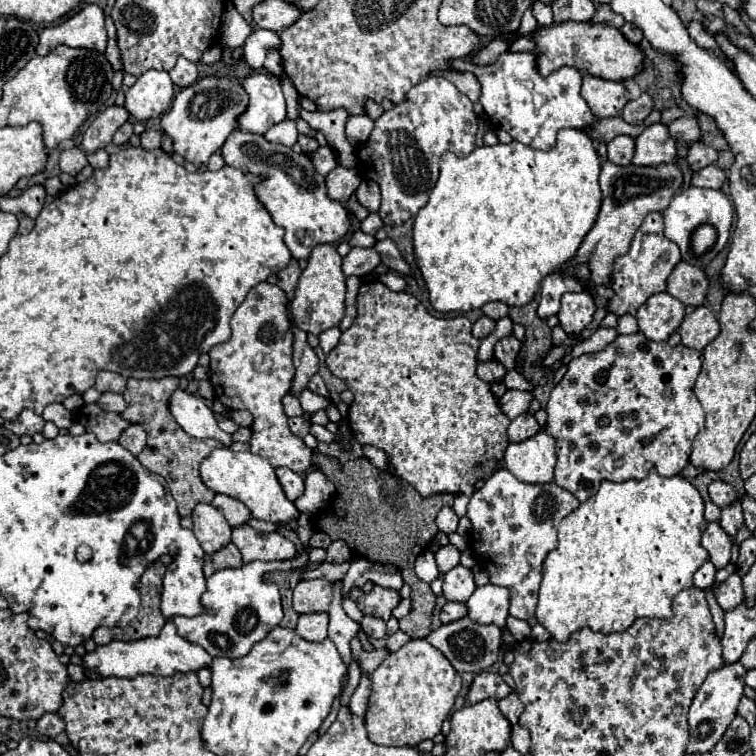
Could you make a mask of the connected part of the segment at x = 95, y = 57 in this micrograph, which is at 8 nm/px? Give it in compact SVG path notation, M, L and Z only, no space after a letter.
M57 47L49 55L35 55L13 79L3 85L3 103L9 107L9 125L27 125L29 121L39 121L43 125L43 139L47 149L55 149L61 141L71 139L81 123L95 111L99 111L111 97L111 77L113 69L103 53L89 49L71 49Z

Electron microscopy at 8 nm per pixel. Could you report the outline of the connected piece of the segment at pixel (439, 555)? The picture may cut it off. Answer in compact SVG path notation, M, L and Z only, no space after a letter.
M445 545L441 547L437 553L435 553L435 559L437 559L437 567L441 573L447 573L449 569L457 567L459 565L459 557L461 557L461 551L455 547L455 545Z

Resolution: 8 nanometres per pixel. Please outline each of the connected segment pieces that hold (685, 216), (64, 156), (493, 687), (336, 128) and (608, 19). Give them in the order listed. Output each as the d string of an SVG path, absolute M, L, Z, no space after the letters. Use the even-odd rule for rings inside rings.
M689 187L689 189L683 189L679 195L675 195L671 199L671 205L663 211L663 217L665 217L665 237L671 239L673 243L679 245L681 249L681 255L683 255L683 261L691 263L691 265L697 265L697 267L705 267L727 243L729 239L729 233L731 233L731 225L733 225L733 205L731 201L725 197L723 191L719 189L701 189L701 187ZM699 225L713 225L715 231L717 231L717 241L712 248L707 250L704 255L695 255L691 251L691 235L693 231L699 227Z
M77 147L65 149L65 151L61 153L59 165L61 165L61 171L63 171L63 173L77 175L83 167L87 167L87 157L85 157L85 153L83 153L81 149L77 149Z
M483 671L475 677L469 693L467 693L467 703L479 703L483 699L503 699L511 693L511 687L503 681L503 677L499 673L491 673L491 671Z
M335 109L335 111L299 111L299 117L305 119L313 129L321 131L335 153L337 161L343 167L353 167L355 165L355 151L345 139L345 121L347 121L347 111L345 109Z
M599 5L591 21L593 23L607 23L607 25L613 25L613 27L621 27L621 17L615 15L609 5Z

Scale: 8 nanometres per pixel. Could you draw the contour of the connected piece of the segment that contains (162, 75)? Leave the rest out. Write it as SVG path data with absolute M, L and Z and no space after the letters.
M149 69L125 93L125 107L137 121L161 117L173 101L175 89L167 71Z

